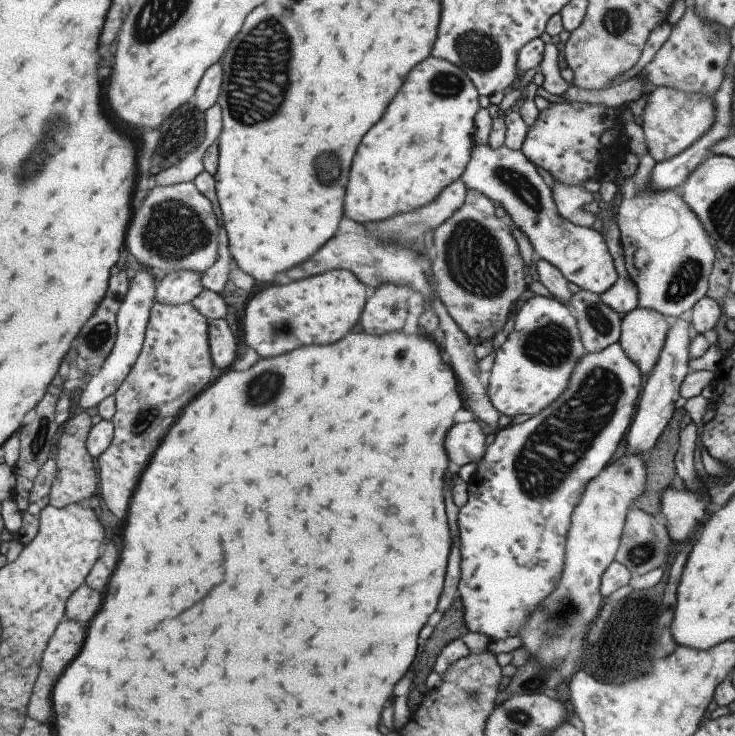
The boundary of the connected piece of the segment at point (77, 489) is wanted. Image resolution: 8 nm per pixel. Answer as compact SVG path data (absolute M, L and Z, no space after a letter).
M81 412L74 414L64 424L63 436L60 436L59 452L56 453L55 459L58 462L58 475L53 481L51 489L50 504L57 508L63 508L73 503L89 503L89 498L99 490L100 478L97 478L97 470L95 470L95 460L89 452L86 442L88 436L93 430L93 420L89 412Z

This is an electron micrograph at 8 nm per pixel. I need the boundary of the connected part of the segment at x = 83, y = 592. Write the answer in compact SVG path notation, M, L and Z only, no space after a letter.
M85 584L71 595L66 606L66 619L89 624L103 606L103 594Z

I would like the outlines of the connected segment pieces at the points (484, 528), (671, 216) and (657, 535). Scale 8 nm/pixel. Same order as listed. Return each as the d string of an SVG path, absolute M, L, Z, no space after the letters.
M618 342L610 344L603 351L585 353L578 360L568 387L553 403L549 404L538 415L531 417L527 422L513 423L497 432L496 439L488 446L488 451L479 462L475 477L468 483L469 498L467 504L460 508L457 520L462 554L462 577L458 587L466 606L465 618L471 632L488 636L490 640L503 640L503 638L509 638L509 636L518 636L522 627L530 622L534 612L538 610L538 607L546 600L547 595L557 586L559 577L562 576L564 544L570 527L572 510L577 506L587 482L597 476L601 469L609 464L613 452L617 450L621 438L625 436L627 426L630 425L636 409L635 402L637 402L637 396L639 396L639 387L643 385L641 376L637 365L623 352Z
M646 152L638 158L638 165L632 176L624 178L619 172L615 174L613 182L620 192L620 199L614 221L618 226L625 270L637 289L636 306L656 310L660 315L677 319L679 314L691 309L700 298L706 296L708 276L718 253L710 243L710 236L705 232L698 216L683 202L678 190L650 187L654 164L651 155Z
M631 506L627 509L614 560L622 564L631 576L641 576L658 566L662 568L667 554L671 550L673 548L663 525L657 523L653 516L637 509L637 507Z

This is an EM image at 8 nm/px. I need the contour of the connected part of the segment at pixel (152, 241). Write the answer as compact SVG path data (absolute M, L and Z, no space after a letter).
M194 181L168 187L157 186L143 208L137 210L131 222L131 232L127 232L125 248L136 260L159 268L165 273L190 270L204 273L218 262L220 224L212 200L202 193Z

